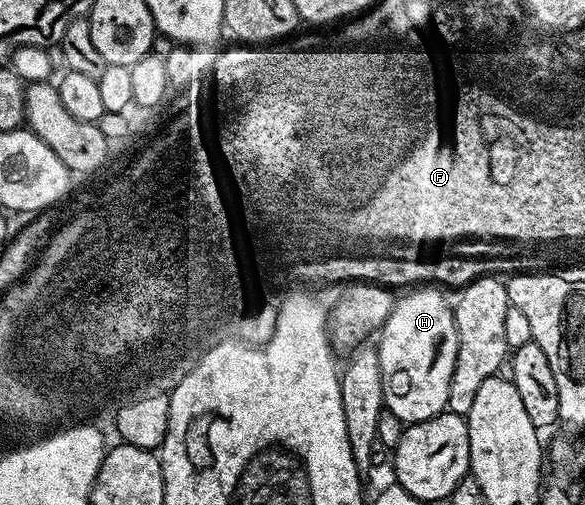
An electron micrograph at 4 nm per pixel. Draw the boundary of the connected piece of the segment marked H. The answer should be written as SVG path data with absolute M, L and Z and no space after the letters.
M418 289L415 293L400 298L399 301L397 298L386 320L380 326L382 338L376 341L386 400L385 408L390 409L392 415L396 415L404 423L427 421L443 412L448 403L448 387L452 387L452 371L456 367L456 351L458 350L454 310L451 302L449 300L446 302L437 293L439 290L434 289Z

